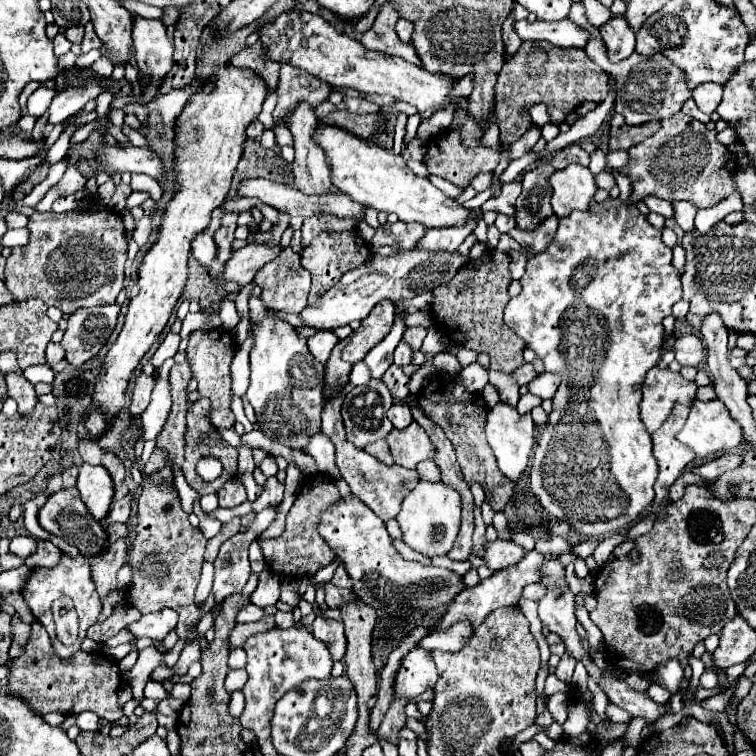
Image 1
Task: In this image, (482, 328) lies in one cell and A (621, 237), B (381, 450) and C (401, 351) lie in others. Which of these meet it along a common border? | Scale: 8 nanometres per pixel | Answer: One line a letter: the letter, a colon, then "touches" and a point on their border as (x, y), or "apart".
A: touches (509, 327)
B: apart
C: apart

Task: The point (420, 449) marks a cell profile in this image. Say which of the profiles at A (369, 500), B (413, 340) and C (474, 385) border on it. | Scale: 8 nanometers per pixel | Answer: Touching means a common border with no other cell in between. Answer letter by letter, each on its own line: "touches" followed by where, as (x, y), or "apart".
A: touches (404, 467)
B: apart
C: apart

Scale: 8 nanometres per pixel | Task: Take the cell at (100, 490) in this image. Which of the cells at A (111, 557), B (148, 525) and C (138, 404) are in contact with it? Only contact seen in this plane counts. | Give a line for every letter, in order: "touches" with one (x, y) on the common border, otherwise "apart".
A: apart
B: apart
C: apart

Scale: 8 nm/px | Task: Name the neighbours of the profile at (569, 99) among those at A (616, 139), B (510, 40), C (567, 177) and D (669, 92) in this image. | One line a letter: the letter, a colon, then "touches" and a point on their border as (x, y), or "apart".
A: apart
B: touches (513, 55)
C: apart
D: touches (594, 62)

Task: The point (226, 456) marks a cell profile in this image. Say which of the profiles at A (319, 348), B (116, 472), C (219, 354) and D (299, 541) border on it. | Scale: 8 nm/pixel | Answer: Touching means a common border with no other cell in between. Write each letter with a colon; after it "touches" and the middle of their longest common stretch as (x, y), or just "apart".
A: apart
B: apart
C: touches (210, 412)
D: apart

